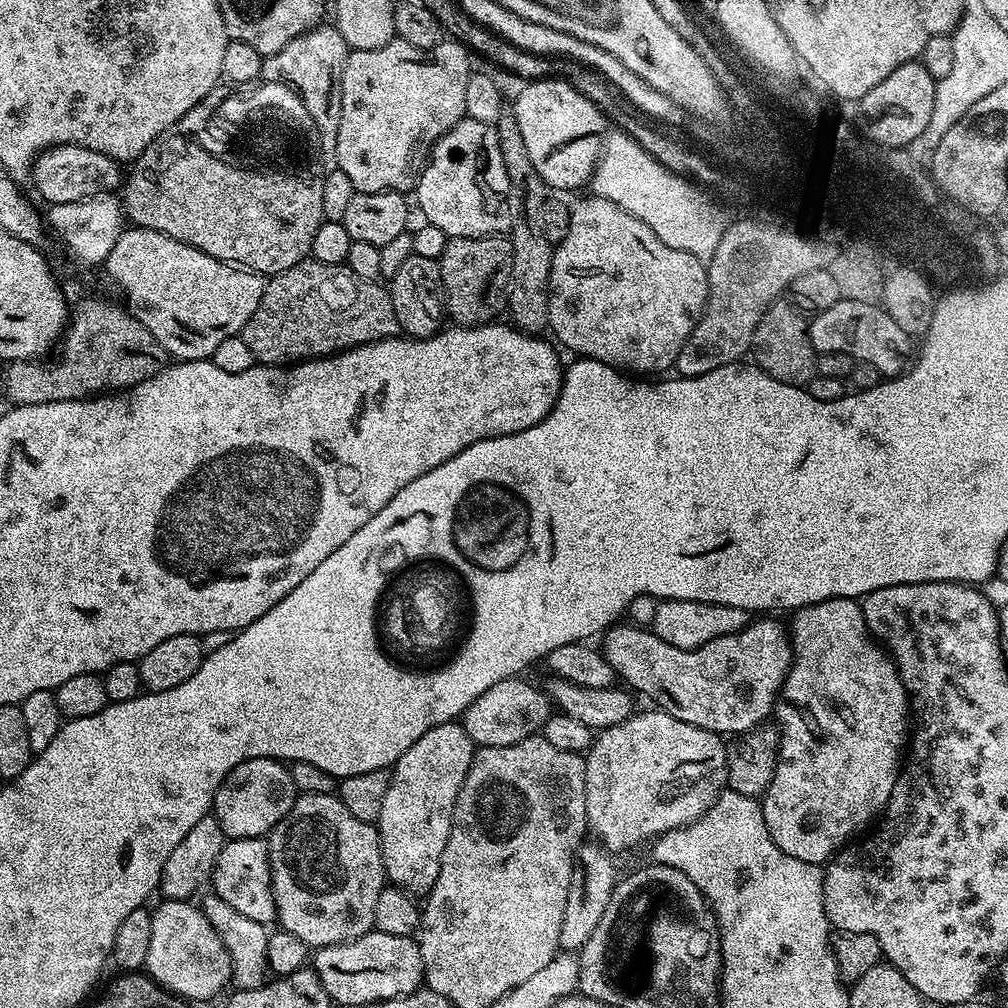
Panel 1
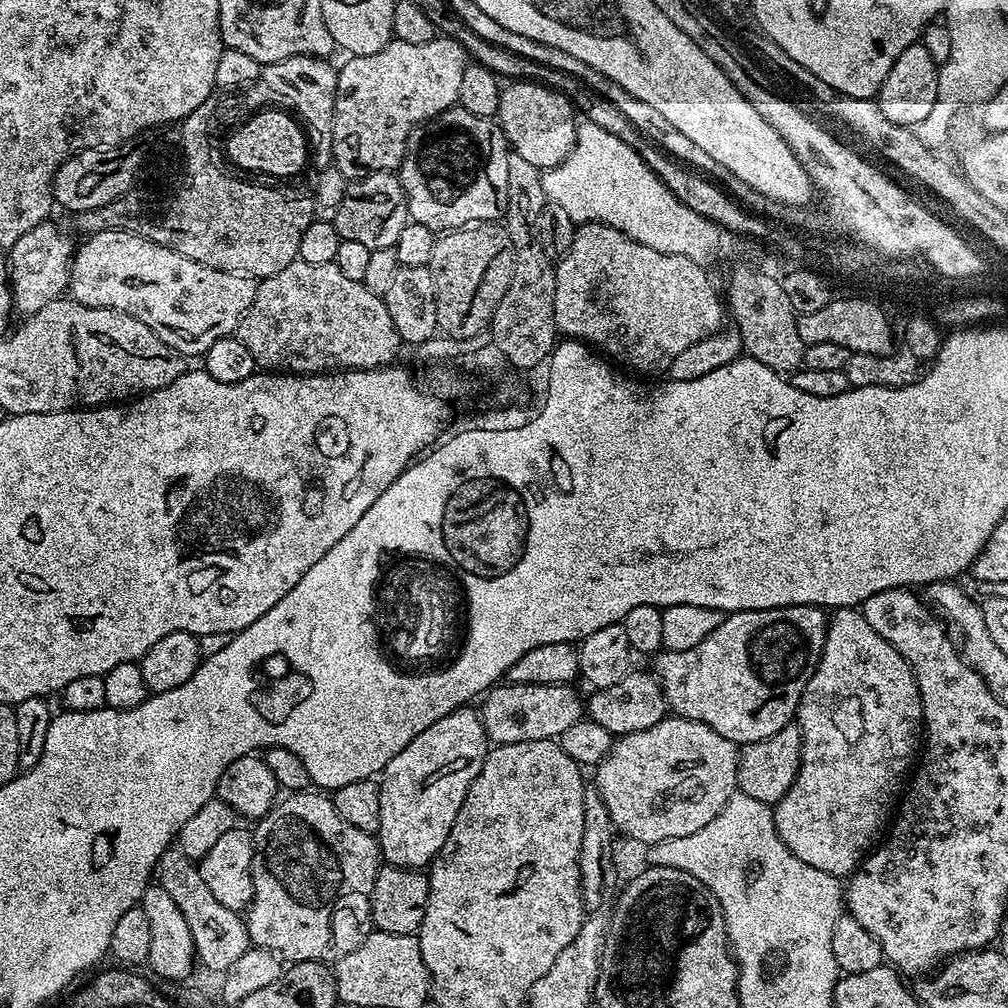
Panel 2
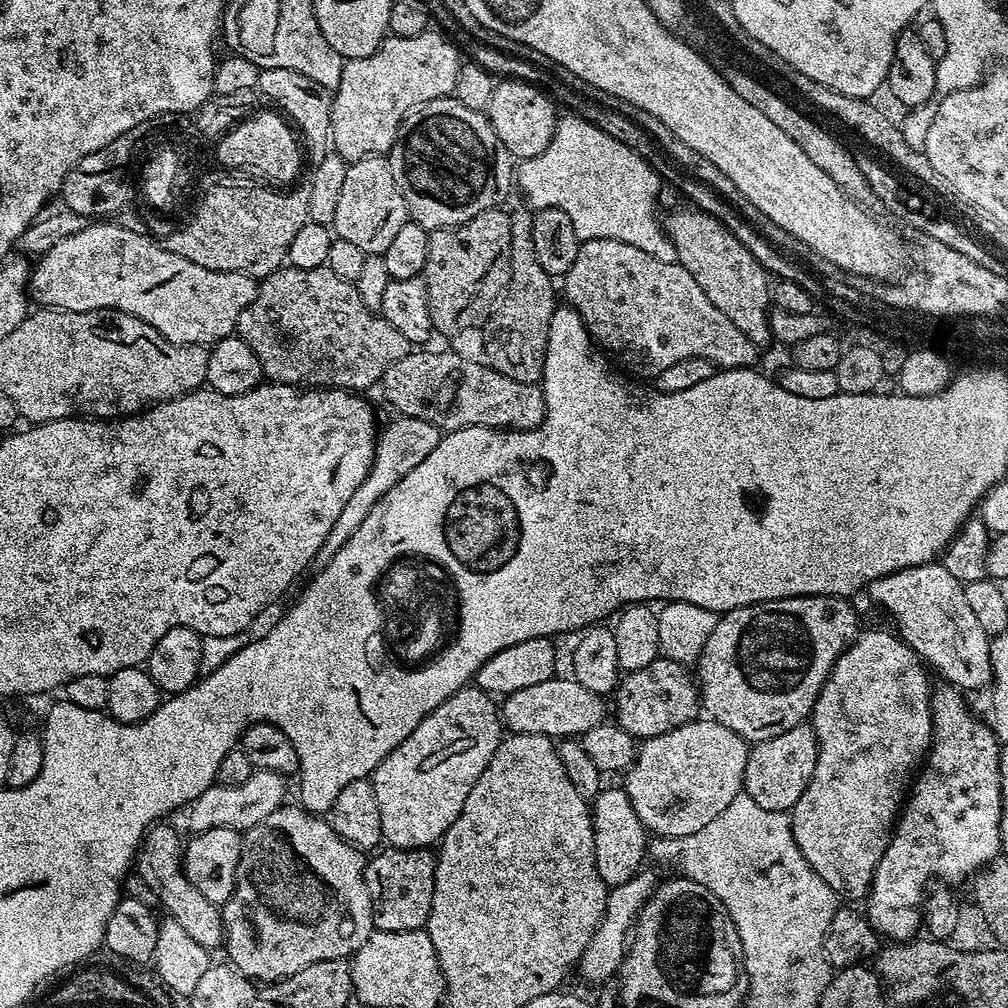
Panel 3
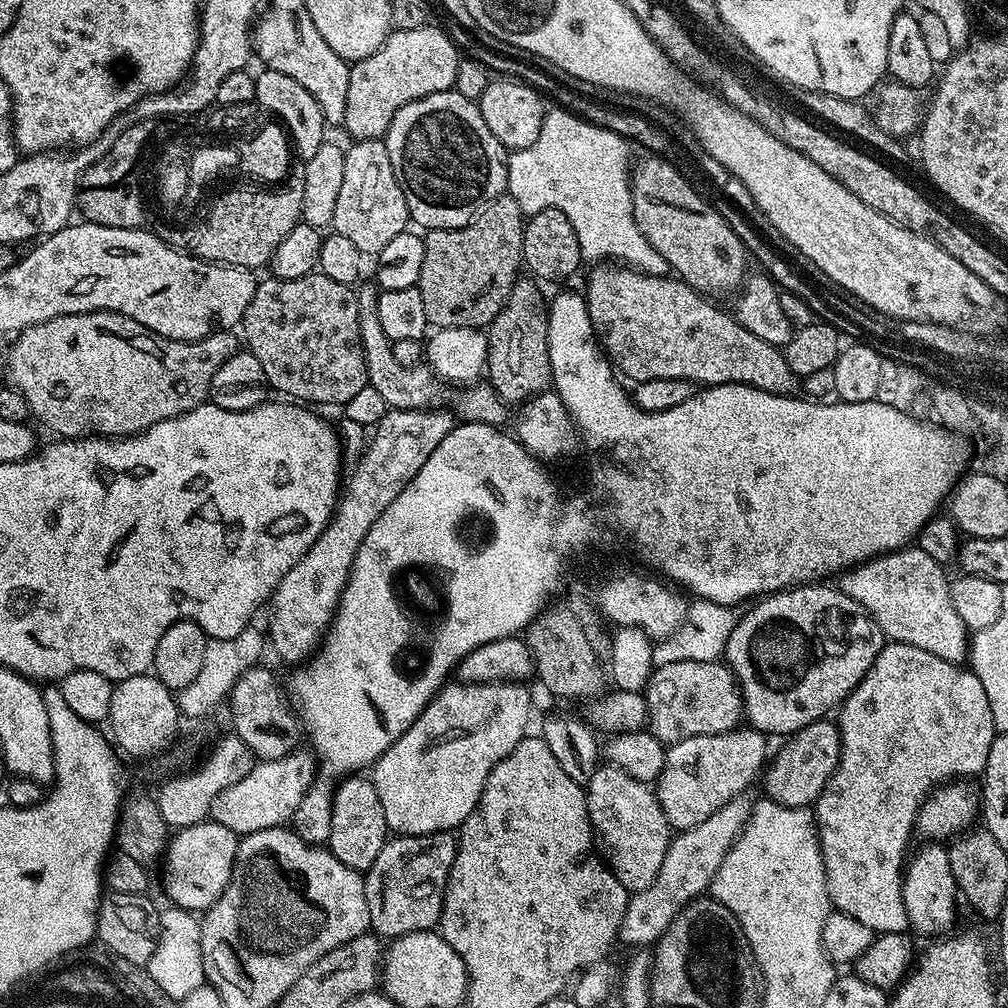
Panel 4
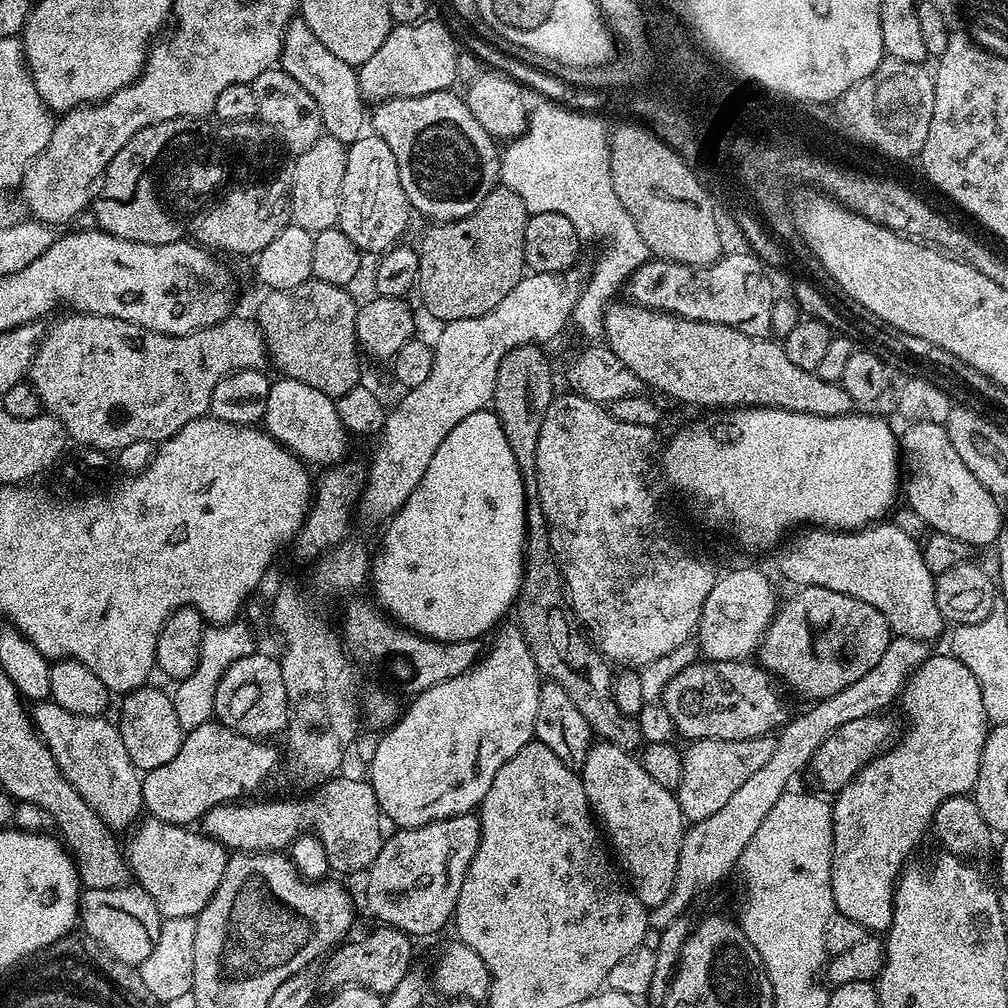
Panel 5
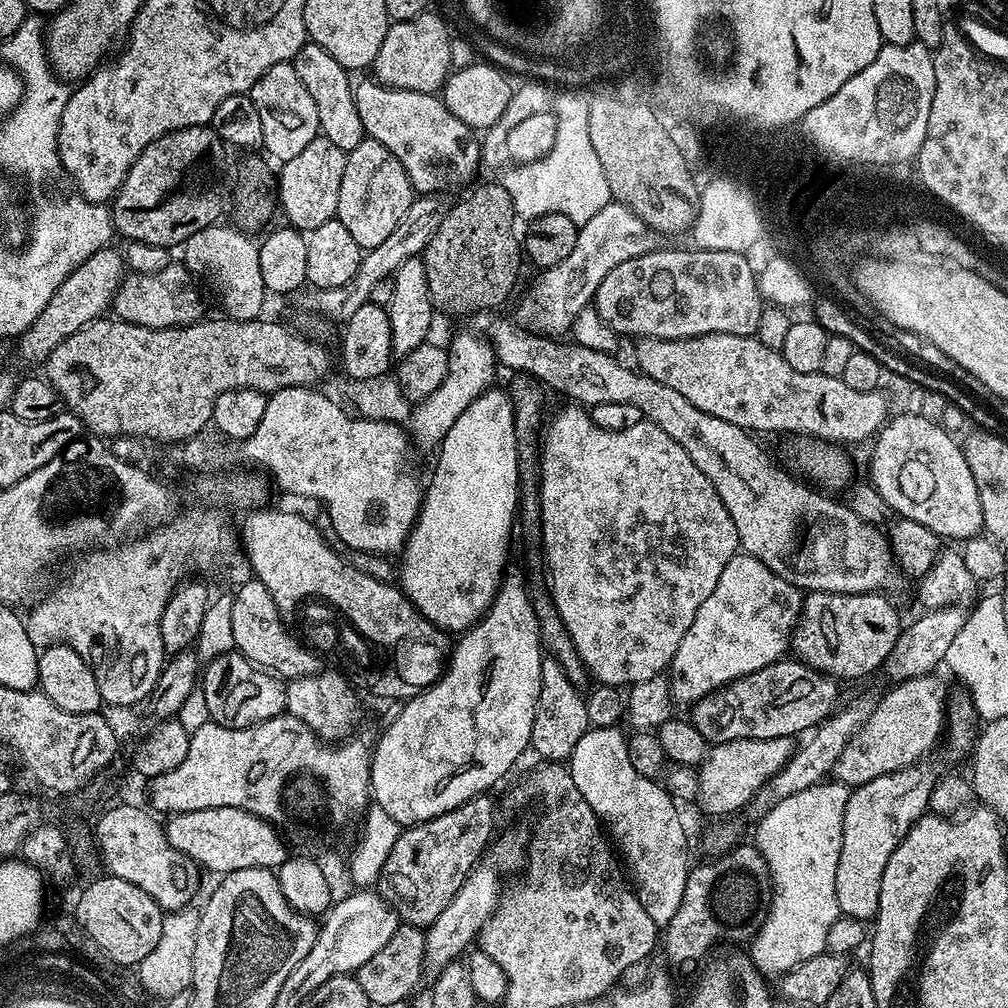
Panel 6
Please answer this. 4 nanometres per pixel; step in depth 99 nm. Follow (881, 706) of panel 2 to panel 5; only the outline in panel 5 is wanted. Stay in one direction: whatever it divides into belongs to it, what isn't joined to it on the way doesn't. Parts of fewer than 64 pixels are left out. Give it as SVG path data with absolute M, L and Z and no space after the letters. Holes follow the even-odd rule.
M945 654L945 656L929 655L928 659L922 662L922 666L915 668L908 678L908 683L904 685L903 692L898 697L898 704L904 707L904 716L908 719L908 729L905 730L900 744L898 740L887 750L881 752L875 760L865 764L861 772L845 788L841 788L839 792L835 793L834 799L831 801L832 897L836 903L835 911L841 912L843 916L852 919L853 922L858 922L858 926L862 926L872 934L887 933L892 921L892 893L896 890L896 882L900 879L901 872L904 871L909 863L908 855L915 850L916 843L923 838L924 832L926 836L929 831L934 810L938 810L938 806L942 806L942 802L946 798L966 796L975 789L978 782L978 766L982 762L982 746L986 742L990 727L986 706L982 706L982 690L978 686L978 678L974 678L974 674L970 674L970 670L966 670L966 666L962 666L962 662L951 654Z

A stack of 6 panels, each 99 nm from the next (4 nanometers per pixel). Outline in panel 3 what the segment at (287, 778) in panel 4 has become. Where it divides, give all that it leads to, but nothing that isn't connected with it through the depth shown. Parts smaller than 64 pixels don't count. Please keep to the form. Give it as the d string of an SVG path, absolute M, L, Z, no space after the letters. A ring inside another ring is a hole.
M256 770L251 774L253 776L241 784L223 784L223 782L211 784L209 788L202 790L202 794L198 794L198 798L188 800L181 808L175 808L170 817L172 827L185 833L188 831L188 834L199 834L211 828L247 830L258 826L258 822L274 814L285 803L286 780L276 772Z

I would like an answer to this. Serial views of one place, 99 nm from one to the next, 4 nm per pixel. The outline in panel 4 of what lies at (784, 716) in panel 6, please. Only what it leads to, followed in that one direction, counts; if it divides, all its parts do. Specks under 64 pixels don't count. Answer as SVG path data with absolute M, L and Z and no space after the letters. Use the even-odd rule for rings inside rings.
M683 660L653 667L643 695L648 707L647 727L666 746L691 736L713 736L733 731L744 716L740 686L724 662Z

